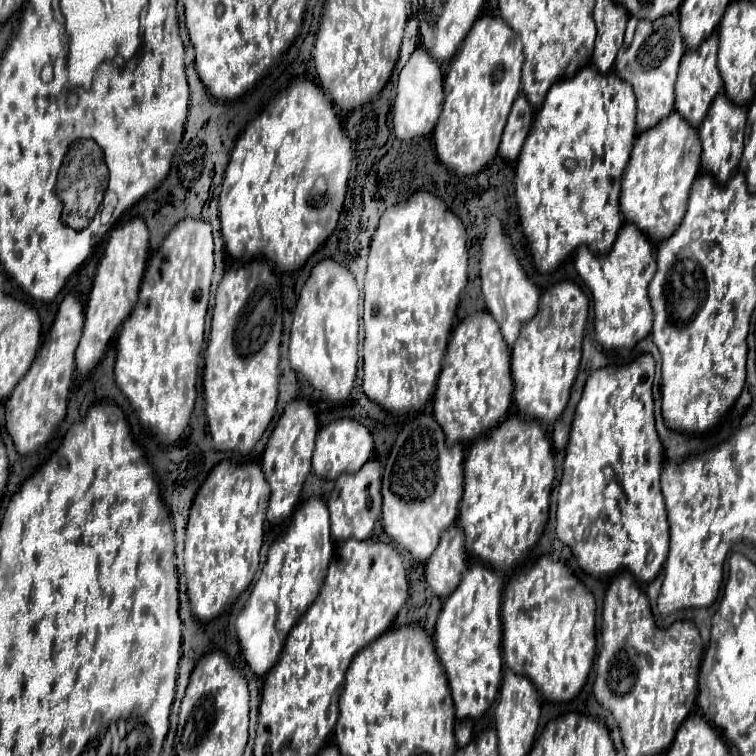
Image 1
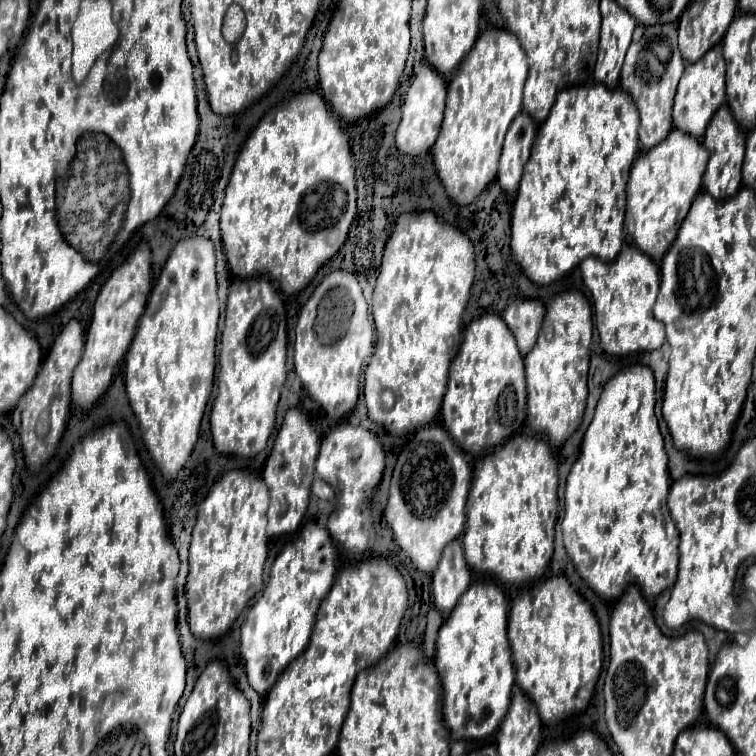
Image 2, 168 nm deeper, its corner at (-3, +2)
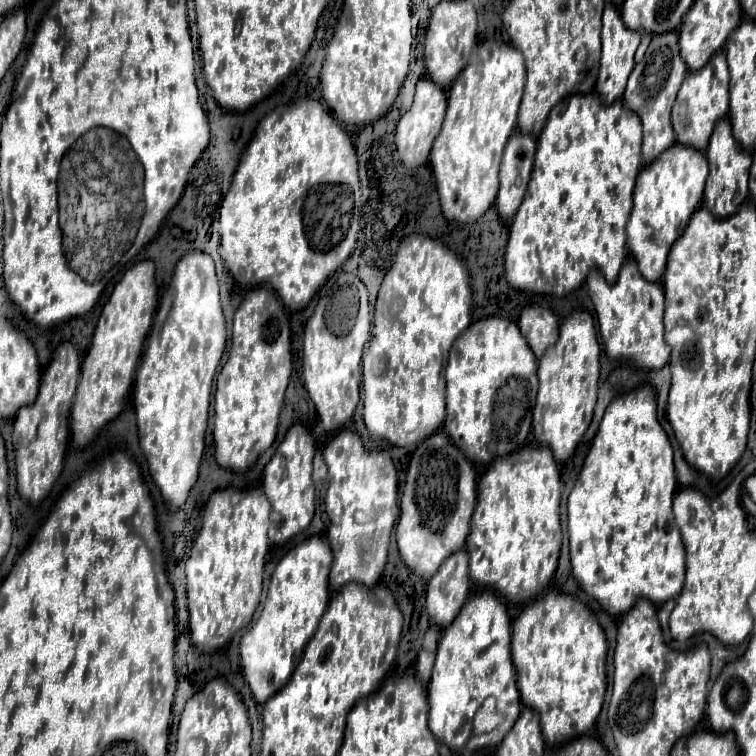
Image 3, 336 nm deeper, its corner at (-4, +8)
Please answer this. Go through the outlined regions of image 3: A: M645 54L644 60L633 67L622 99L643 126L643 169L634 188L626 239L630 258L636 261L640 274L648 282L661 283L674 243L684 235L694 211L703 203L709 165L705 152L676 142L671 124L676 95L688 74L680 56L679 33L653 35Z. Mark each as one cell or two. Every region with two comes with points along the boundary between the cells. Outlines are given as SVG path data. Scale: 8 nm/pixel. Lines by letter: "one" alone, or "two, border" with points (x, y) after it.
A: two, border (676, 143), (659, 156), (643, 167)

